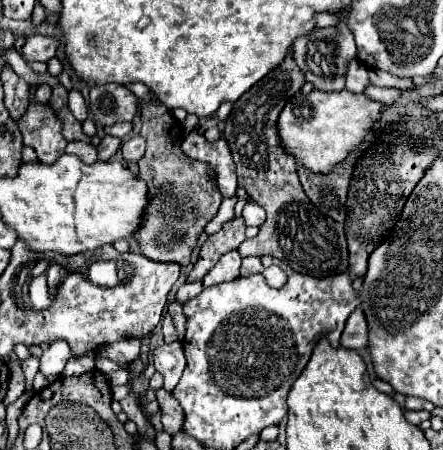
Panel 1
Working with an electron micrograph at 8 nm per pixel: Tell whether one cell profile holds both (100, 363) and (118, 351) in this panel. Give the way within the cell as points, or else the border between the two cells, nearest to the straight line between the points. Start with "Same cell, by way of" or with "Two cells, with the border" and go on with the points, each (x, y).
Two cells, with the border (97, 358), (105, 357), (123, 366), (130, 365)

